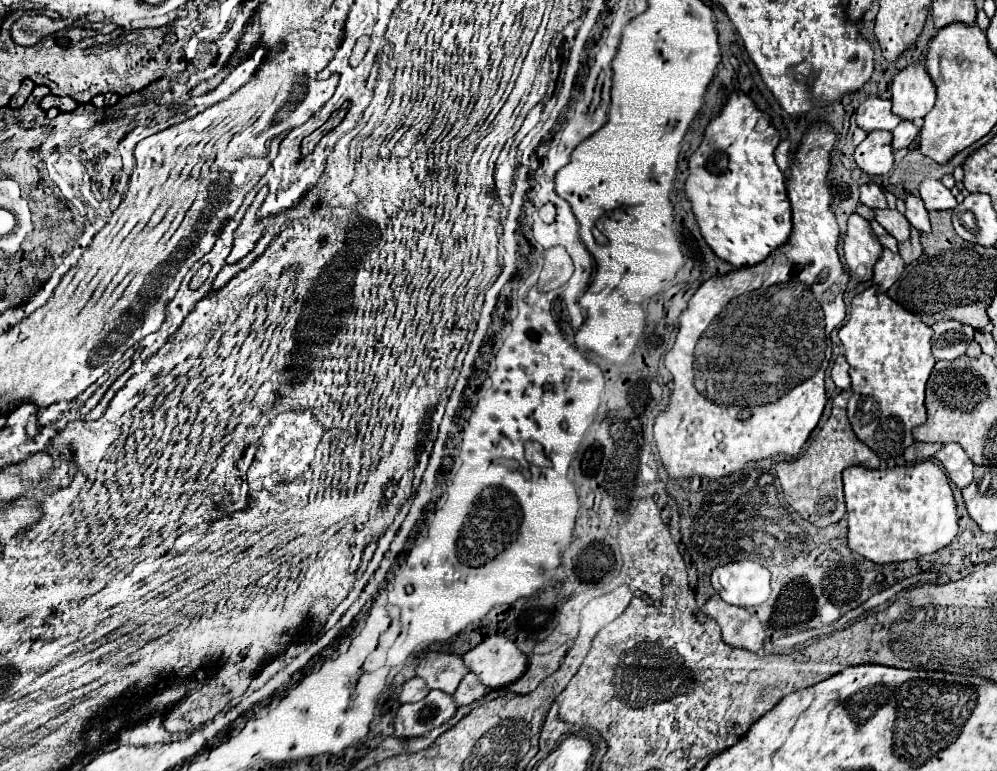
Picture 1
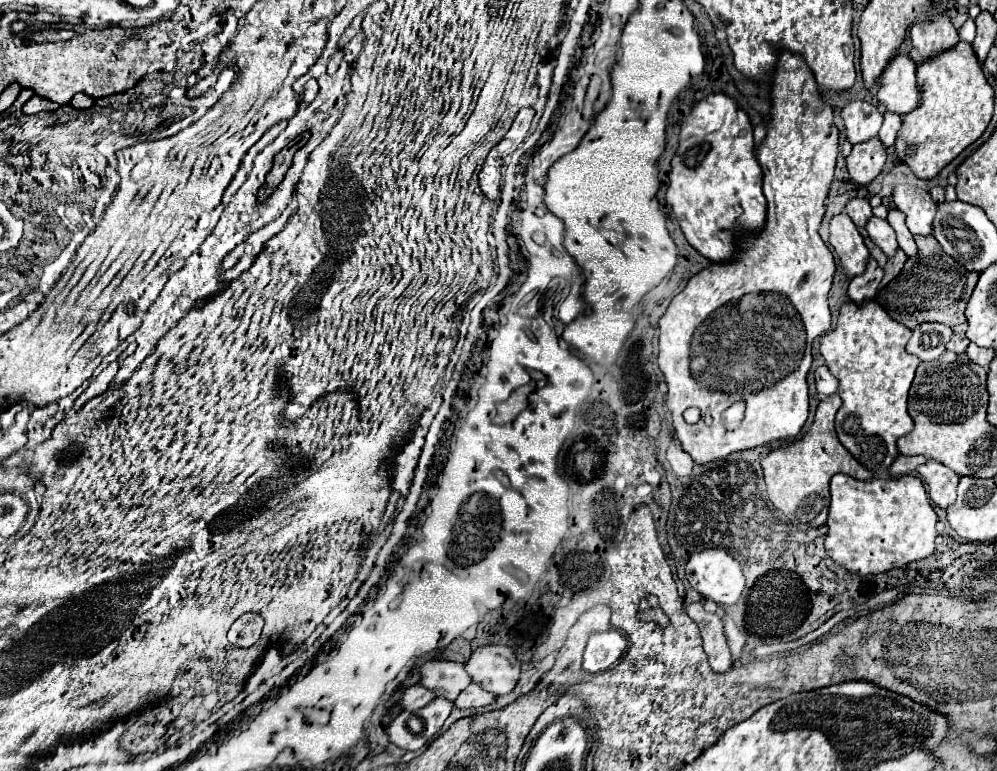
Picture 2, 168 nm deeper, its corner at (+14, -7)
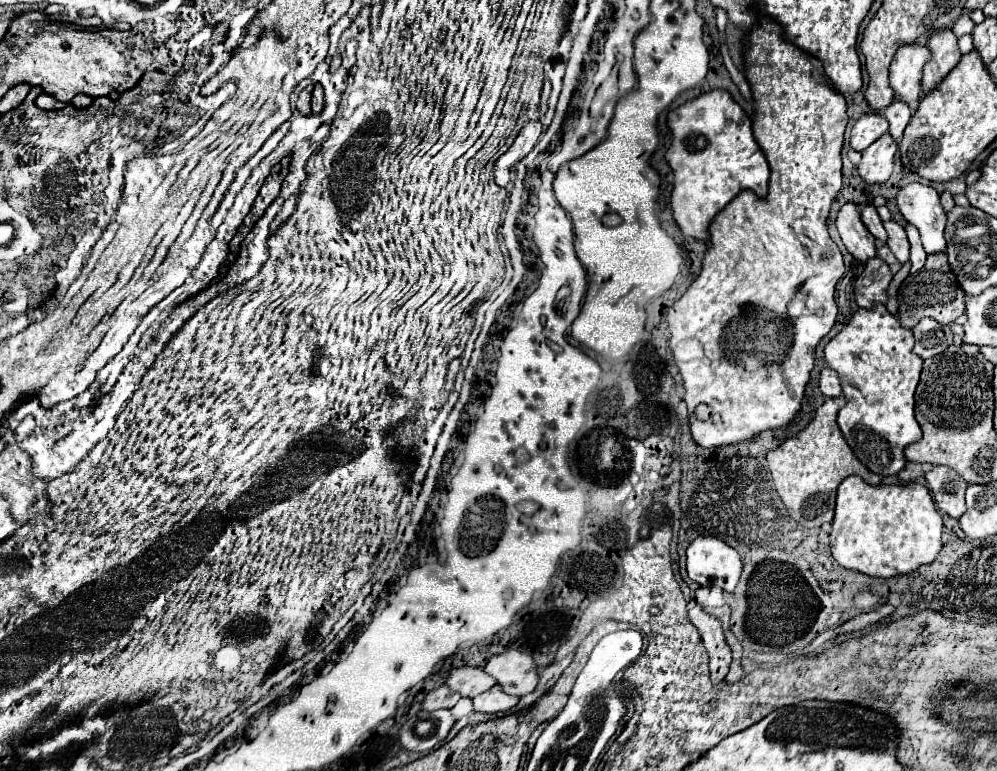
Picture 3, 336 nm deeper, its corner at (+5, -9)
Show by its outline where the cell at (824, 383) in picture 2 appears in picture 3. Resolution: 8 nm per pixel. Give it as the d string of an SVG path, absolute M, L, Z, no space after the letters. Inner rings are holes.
M828 367L822 369L820 391L824 393L824 397L838 397L838 395L842 395L840 379L838 379L838 373L834 369L828 369Z

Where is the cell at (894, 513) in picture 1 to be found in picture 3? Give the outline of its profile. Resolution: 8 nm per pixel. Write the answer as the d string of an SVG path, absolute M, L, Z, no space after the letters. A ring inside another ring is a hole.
M846 477L838 487L830 551L846 569L870 577L894 577L932 563L942 549L942 529L942 515L922 483L868 485L860 477Z

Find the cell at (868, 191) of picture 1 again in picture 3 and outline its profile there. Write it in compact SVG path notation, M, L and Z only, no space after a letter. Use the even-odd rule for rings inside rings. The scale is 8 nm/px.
M864 205L864 207L860 209L860 213L862 213L862 223L866 225L866 229L868 229L876 239L886 241L886 231L884 231L884 227L882 227L882 219L880 219L876 207L874 207L874 205Z

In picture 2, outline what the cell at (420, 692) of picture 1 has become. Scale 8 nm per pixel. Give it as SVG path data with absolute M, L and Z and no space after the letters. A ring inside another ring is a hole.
M413 685L413 687L405 689L401 705L403 705L403 709L407 709L407 711L417 711L417 709L429 705L435 697L437 697L437 695L435 695L433 691L425 689L425 687L421 687L421 685Z

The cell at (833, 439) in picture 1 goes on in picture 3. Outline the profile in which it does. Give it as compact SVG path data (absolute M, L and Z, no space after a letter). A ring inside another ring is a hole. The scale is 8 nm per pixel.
M844 397L826 399L822 407L818 407L812 423L800 431L796 437L786 439L778 449L772 449L766 457L776 491L786 505L790 517L802 527L820 527L822 523L830 523L834 517L836 505L836 489L848 475L858 475L866 483L878 485L880 477L870 473L852 453L842 431L836 425L836 415L844 407Z

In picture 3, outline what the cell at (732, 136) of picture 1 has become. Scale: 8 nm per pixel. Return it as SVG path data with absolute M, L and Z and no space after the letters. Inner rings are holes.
M724 89L704 93L670 111L668 127L672 131L672 147L666 151L666 161L674 171L670 201L674 219L684 235L708 243L712 219L734 197L746 189L754 191L760 199L766 197L768 161L754 139L752 121Z

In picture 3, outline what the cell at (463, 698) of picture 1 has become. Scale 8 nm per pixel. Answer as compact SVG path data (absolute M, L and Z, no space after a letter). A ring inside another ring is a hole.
M494 685L492 689L484 691L482 695L474 697L472 701L474 701L474 711L482 711L482 713L506 713L506 711L510 711L518 703L518 697L504 693L500 685Z

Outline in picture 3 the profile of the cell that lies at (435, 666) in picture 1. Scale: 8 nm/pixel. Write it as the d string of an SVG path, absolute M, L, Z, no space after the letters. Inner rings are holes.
M458 667L448 673L446 685L454 689L454 693L460 693L462 697L474 697L490 689L494 683L494 677L484 673L480 667Z

